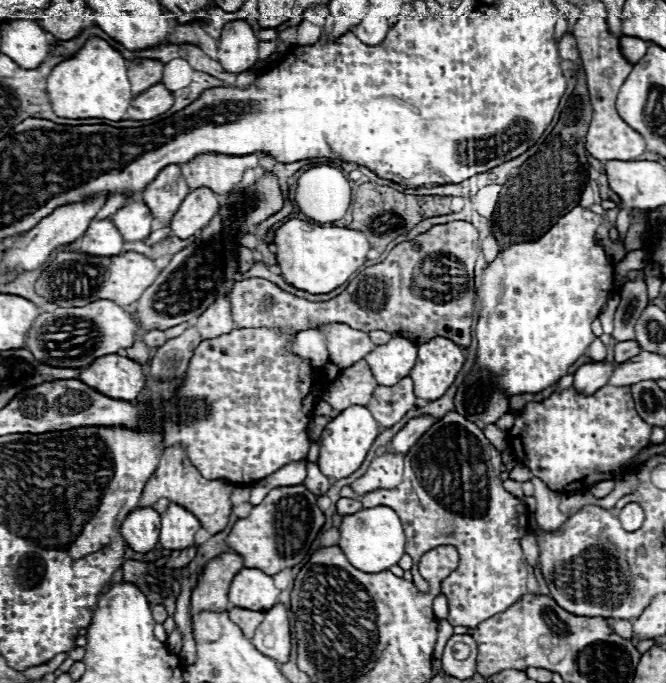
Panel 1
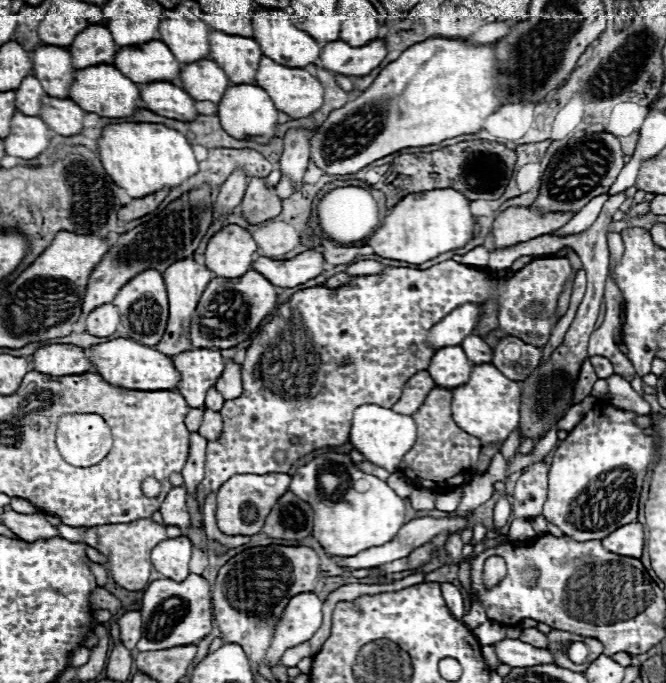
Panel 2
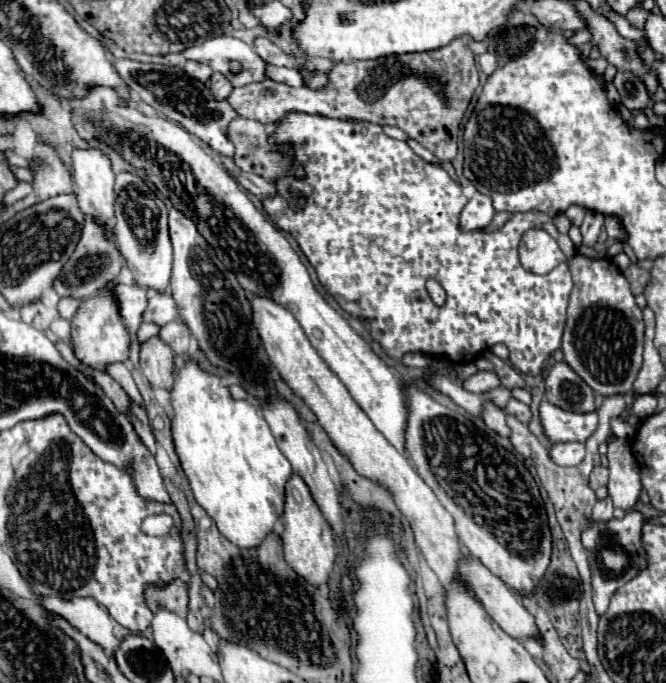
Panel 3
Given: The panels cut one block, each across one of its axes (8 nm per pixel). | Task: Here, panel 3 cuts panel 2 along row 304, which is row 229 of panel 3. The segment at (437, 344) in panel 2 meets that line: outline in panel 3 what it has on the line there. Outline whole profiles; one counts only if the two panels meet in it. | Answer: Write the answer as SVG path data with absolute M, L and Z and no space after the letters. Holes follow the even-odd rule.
M476 192L468 204L464 206L464 210L460 212L460 228L462 230L482 230L490 224L494 216L494 206L492 200L480 192Z

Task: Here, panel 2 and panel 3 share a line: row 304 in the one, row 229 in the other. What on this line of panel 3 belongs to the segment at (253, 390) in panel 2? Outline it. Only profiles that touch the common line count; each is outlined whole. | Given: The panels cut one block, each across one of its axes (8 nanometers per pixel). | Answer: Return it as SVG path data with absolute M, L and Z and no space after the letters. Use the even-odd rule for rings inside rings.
M288 112L282 116L282 120L272 128L270 132L270 138L268 142L278 148L282 144L290 146L294 150L294 158L302 164L306 176L304 180L298 180L294 174L288 174L288 176L282 176L274 182L276 186L276 194L274 196L266 196L262 198L262 206L266 210L266 214L270 216L270 220L284 232L290 232L300 250L304 252L304 256L308 258L308 262L314 266L316 274L318 274L318 280L320 284L326 288L326 292L338 302L338 306L354 316L354 318L360 318L360 320L366 320L368 326L370 326L370 334L372 338L382 346L382 350L394 358L394 360L400 360L404 354L408 352L422 352L426 356L434 356L438 360L448 360L450 364L466 364L466 362L472 362L476 360L476 356L480 356L484 350L488 350L490 346L494 346L496 342L502 342L508 346L510 350L510 362L512 366L516 366L522 374L528 374L528 376L536 376L540 374L544 362L554 354L554 350L560 348L560 340L562 340L562 330L564 330L564 324L566 324L566 306L568 306L568 294L572 290L572 278L570 278L570 268L568 268L568 262L562 262L558 264L552 272L548 272L546 276L538 276L538 274L532 274L532 272L526 272L522 266L520 266L520 260L518 260L518 242L520 242L520 236L530 230L530 228L542 228L546 230L560 246L560 250L564 252L566 260L574 258L576 256L576 248L570 240L568 234L560 234L552 222L552 218L548 214L540 214L540 212L524 212L524 214L514 214L500 230L488 234L488 232L482 232L482 230L476 230L476 232L464 232L460 230L458 226L458 216L460 216L460 210L464 208L464 204L468 202L468 198L462 194L462 186L458 182L454 182L446 170L442 170L440 166L434 166L426 160L422 160L420 156L416 156L412 152L412 148L406 144L406 142L400 142L400 140L394 140L390 136L386 136L382 132L382 126L378 124L372 124L372 122L366 122L366 120L354 120L354 118L330 118L330 116L318 116L318 114L304 114L304 112ZM428 278L434 278L440 282L440 286L446 290L448 294L448 300L442 304L442 306L436 306L426 290L426 280Z

